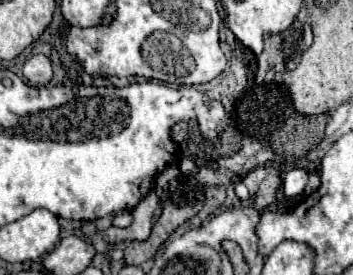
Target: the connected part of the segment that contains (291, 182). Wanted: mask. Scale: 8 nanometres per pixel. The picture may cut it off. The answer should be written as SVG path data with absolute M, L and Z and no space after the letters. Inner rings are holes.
M292 167L290 171L284 173L284 179L282 179L282 189L284 189L284 195L288 197L296 197L304 191L306 183L308 183L308 177L310 173L302 167Z

